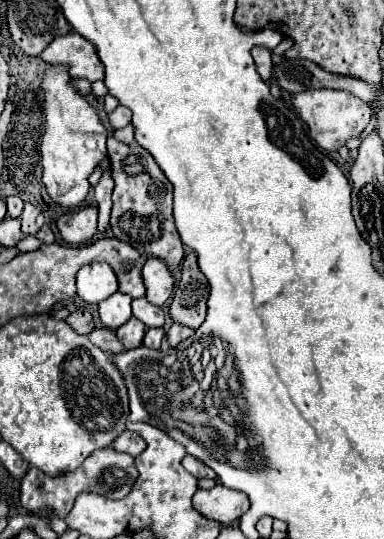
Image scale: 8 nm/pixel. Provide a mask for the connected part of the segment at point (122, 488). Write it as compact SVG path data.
M105 447L105 449L95 451L95 455L87 457L83 461L83 465L77 467L75 471L69 471L69 473L59 475L59 477L49 477L39 469L29 467L25 477L21 479L21 505L27 511L49 507L59 517L65 517L71 511L73 501L75 501L79 491L93 491L93 493L105 495L109 499L123 499L129 495L137 477L139 477L139 473L135 471L135 461L131 455L117 453L113 447Z

